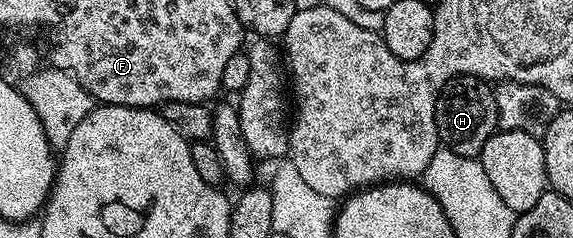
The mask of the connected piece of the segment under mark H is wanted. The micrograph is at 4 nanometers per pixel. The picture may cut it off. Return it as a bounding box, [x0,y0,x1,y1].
[434,75,499,158]

